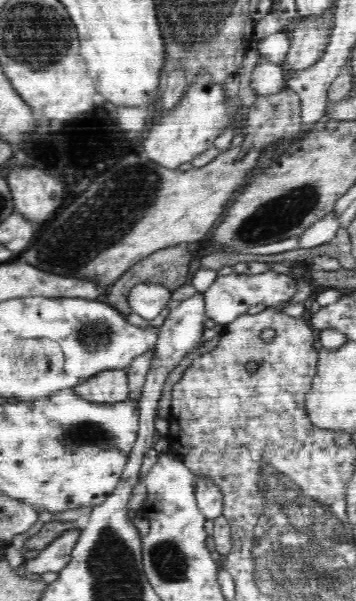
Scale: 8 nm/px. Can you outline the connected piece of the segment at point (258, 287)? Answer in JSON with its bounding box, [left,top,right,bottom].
[204,269,297,325]

